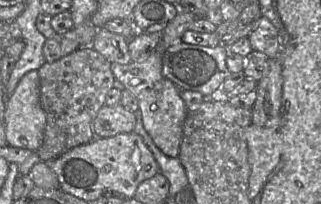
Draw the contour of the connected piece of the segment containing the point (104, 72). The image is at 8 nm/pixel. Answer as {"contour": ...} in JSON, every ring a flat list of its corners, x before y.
{"contour":[[80,47,73,53,71,53,57,61,54,61,51,63,46,62,38,69,39,80,40,80,40,102,41,102,41,106,45,112,45,115,46,115,46,125,45,125,45,130,44,130,43,143,42,143,41,147,34,152,40,158,40,160,42,162,50,162,53,159,62,155,63,153,67,152,68,150,70,150,76,146,86,144,95,138,95,134,93,131,93,120,95,119,100,108,105,105,105,100,106,100,106,96,107,96,108,92,112,88,116,88,114,86,116,78,111,70,111,65,112,65,112,63,110,61,108,61,103,55,101,55,98,51,94,50,93,48]]}

